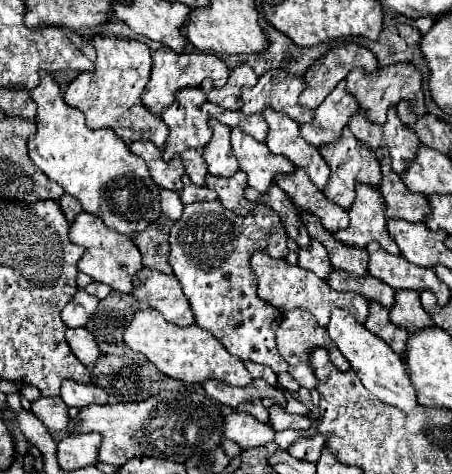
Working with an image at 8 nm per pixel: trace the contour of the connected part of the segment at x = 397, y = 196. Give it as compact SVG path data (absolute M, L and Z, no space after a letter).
M380 148L378 154L380 154L380 166L382 166L382 180L380 180L378 190L380 190L380 194L384 198L384 204L386 204L386 216L388 218L402 218L402 220L408 220L408 222L424 222L424 218L428 214L428 200L426 200L426 196L410 192L402 184L402 178L396 172L392 172L390 156L388 156L386 148Z

